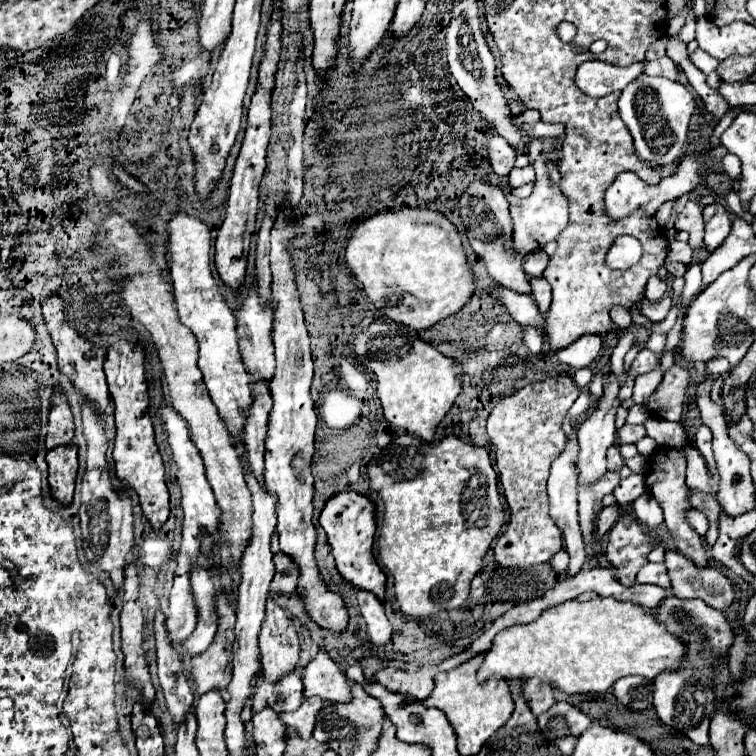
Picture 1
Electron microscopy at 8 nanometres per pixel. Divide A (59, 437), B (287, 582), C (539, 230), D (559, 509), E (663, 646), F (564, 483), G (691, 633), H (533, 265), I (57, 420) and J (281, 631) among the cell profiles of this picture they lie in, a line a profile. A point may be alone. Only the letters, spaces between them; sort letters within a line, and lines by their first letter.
A I
B
C
D F
E
G
H
J

